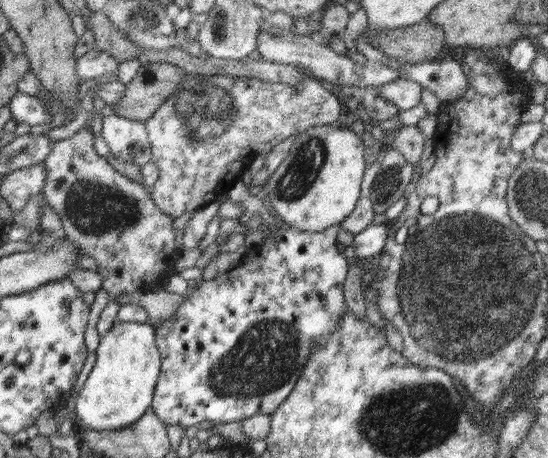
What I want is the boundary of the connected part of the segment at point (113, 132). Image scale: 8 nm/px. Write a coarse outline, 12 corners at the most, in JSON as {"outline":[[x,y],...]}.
{"outline":[[107,112],[101,134],[113,157],[145,165],[143,122]]}

